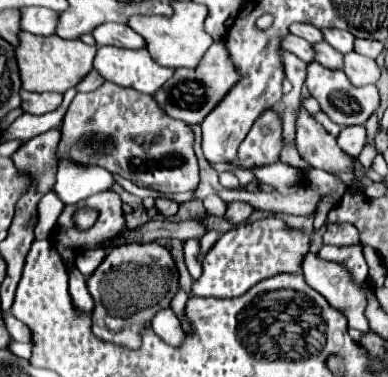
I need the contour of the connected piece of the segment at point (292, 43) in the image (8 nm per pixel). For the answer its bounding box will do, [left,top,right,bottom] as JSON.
[282,33,314,63]

